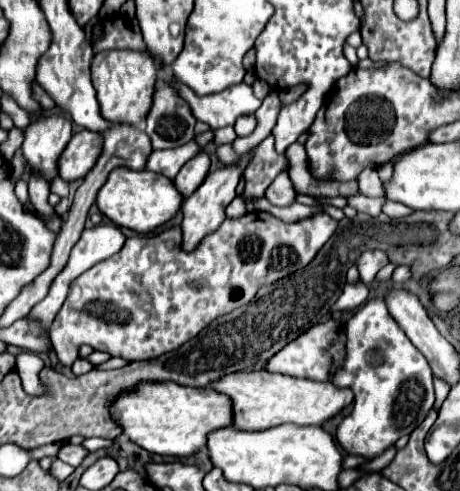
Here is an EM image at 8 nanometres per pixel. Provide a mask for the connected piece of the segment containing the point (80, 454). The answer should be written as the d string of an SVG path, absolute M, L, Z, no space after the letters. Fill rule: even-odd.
M64 443L60 447L60 459L72 467L78 467L82 463L82 459L88 455L88 449L82 447L82 445L70 445L70 443Z

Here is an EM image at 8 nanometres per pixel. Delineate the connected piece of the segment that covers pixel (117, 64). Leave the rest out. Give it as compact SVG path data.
M104 51L92 59L92 85L100 103L100 113L108 123L126 123L136 127L152 105L156 87L156 63L140 51Z

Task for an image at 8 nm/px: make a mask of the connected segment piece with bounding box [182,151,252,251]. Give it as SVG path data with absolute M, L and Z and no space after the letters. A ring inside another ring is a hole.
M252 151L244 153L238 159L238 163L226 165L226 167L222 167L218 171L208 173L208 177L204 179L204 183L184 201L184 205L182 205L182 211L184 211L184 221L182 221L182 235L184 235L184 239L182 239L182 247L186 251L194 249L204 235L216 231L220 227L220 223L226 219L224 209L236 197L236 185L242 179L242 173L244 173L244 169L246 169L246 165L248 165L250 159L252 159Z

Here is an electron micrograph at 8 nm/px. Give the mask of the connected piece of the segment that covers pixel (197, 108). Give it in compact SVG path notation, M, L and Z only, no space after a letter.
M160 65L160 77L164 81L168 81L168 85L172 85L176 89L176 93L180 93L184 97L184 101L188 101L192 115L198 121L208 123L212 131L226 127L226 125L234 125L236 117L240 117L242 113L254 113L262 103L260 99L254 97L252 87L246 83L232 85L214 95L200 97L200 95L192 93L192 89L188 89L186 85L178 85L172 75L166 75L164 65Z

